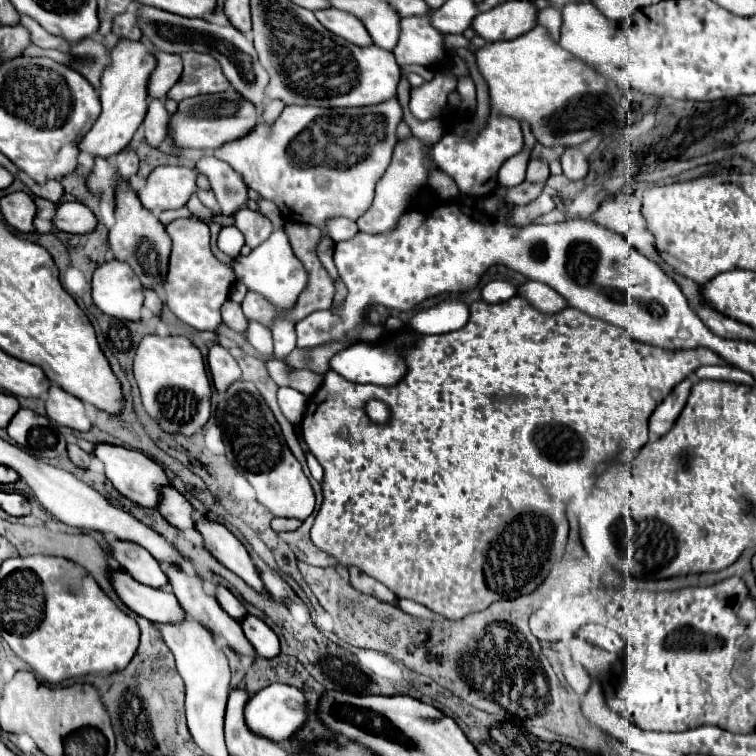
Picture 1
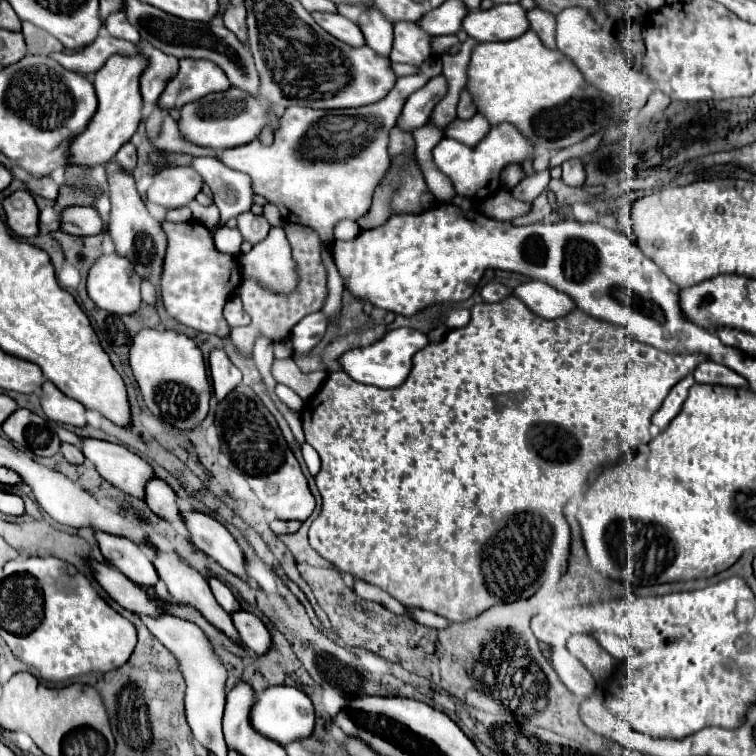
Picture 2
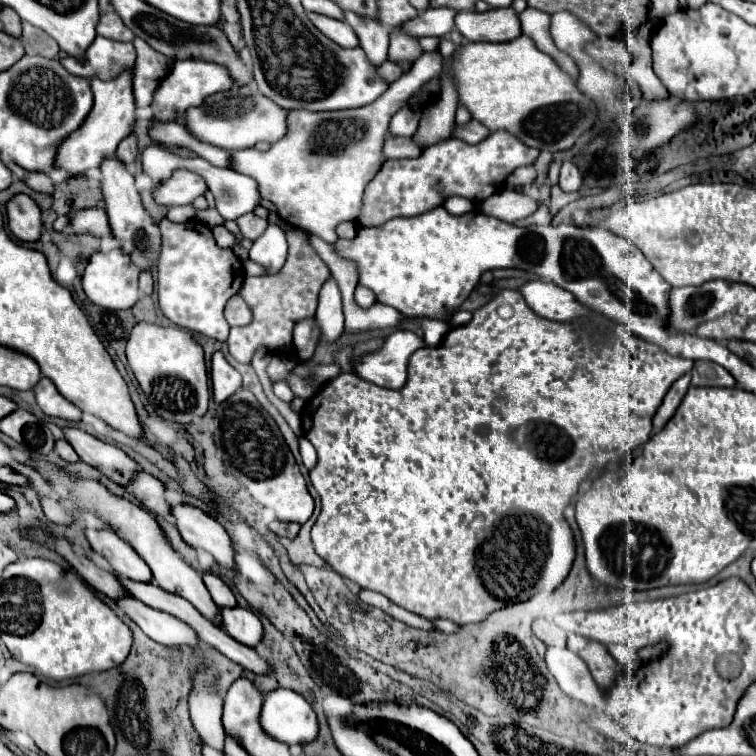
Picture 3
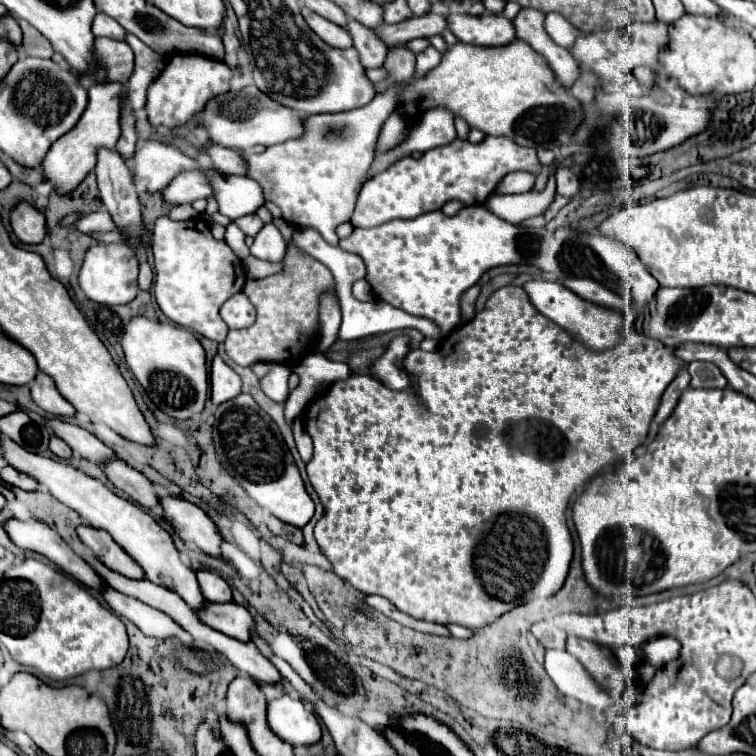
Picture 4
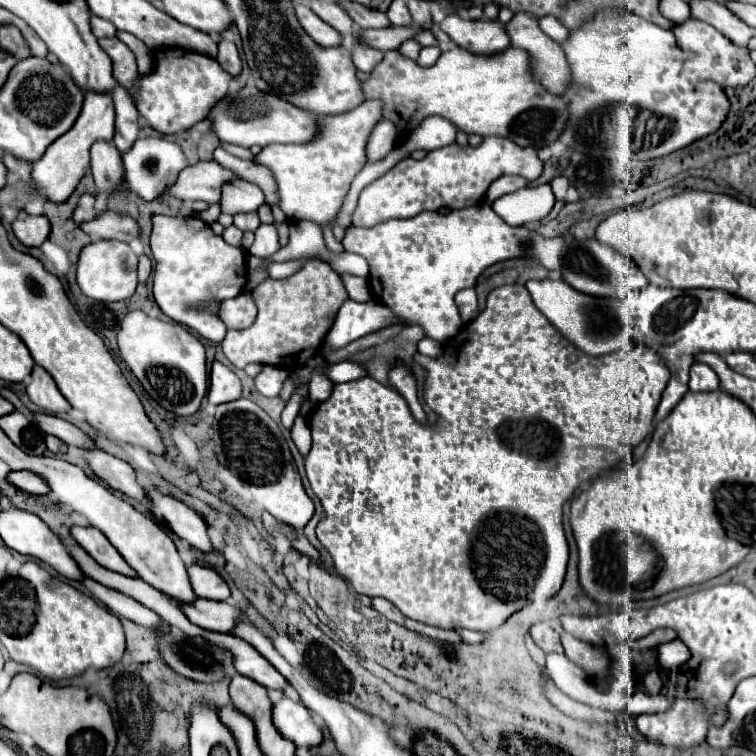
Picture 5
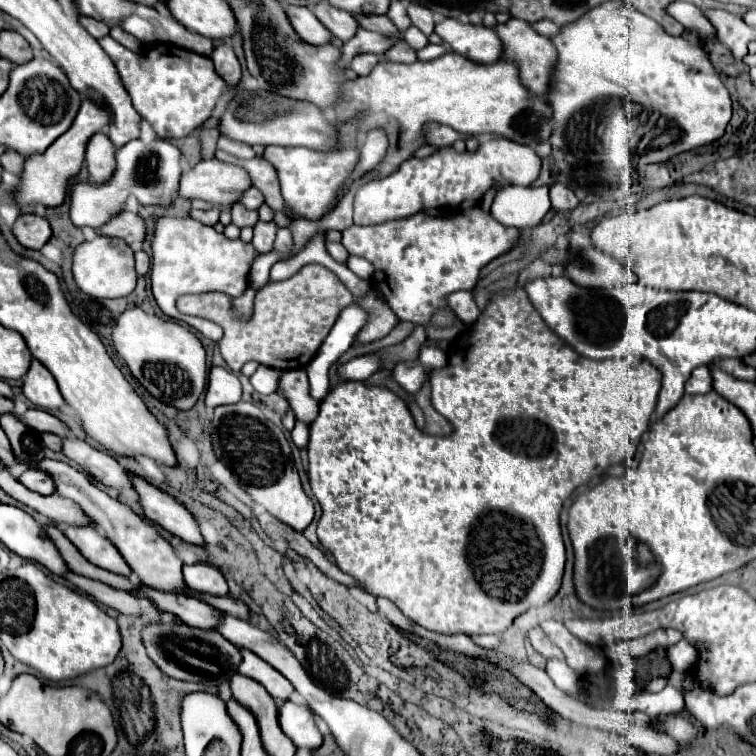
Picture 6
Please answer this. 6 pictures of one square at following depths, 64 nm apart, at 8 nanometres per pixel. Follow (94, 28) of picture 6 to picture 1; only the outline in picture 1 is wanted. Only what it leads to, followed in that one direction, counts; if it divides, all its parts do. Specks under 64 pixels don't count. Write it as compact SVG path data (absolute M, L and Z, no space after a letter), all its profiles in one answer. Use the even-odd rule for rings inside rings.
M128 10L128 12L124 12L122 16L116 16L112 30L114 30L116 36L120 36L120 38L140 40L142 32L140 32L140 28L138 28L138 12Z

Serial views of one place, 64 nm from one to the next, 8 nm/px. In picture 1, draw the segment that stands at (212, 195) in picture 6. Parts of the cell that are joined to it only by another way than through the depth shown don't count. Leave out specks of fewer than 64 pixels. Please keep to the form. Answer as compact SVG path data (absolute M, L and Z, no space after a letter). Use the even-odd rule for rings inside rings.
M158 166L150 172L146 186L136 190L144 208L182 208L196 190L196 172L182 166Z

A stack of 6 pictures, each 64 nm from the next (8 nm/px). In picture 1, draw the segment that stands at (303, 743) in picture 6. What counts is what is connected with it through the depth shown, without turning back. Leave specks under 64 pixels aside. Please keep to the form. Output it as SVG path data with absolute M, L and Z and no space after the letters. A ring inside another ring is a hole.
M270 684L268 688L262 688L260 692L252 694L244 708L244 720L246 726L264 738L270 738L274 742L290 740L298 728L306 722L306 698L304 694L288 684Z

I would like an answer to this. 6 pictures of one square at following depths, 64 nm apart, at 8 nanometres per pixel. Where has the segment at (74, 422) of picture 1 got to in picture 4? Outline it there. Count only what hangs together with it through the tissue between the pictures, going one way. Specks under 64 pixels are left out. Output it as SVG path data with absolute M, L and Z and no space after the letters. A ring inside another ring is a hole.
M38 372L36 380L30 384L30 390L32 390L34 402L44 412L54 414L54 416L74 416L76 414L76 410L54 388L54 380L50 380L50 376L44 376L42 372Z

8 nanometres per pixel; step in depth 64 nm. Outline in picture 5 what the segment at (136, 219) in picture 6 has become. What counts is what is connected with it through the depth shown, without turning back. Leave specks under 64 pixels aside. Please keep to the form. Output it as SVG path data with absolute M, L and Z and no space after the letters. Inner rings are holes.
M106 210L102 216L98 216L98 220L90 220L90 224L80 224L80 228L94 240L130 242L140 234L140 228L134 218L118 216L112 210Z

